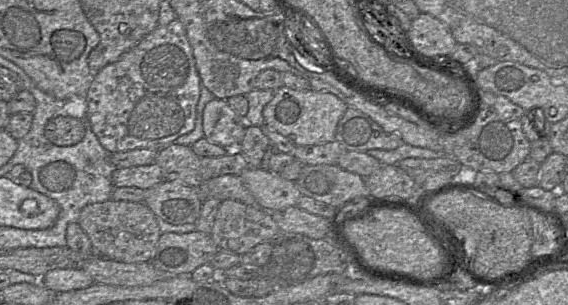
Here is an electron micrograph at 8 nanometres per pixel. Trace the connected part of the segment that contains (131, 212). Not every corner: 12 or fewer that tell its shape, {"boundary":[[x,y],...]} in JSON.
{"boundary":[[110,199],[78,223],[99,256],[150,262],[162,234],[144,202]]}

